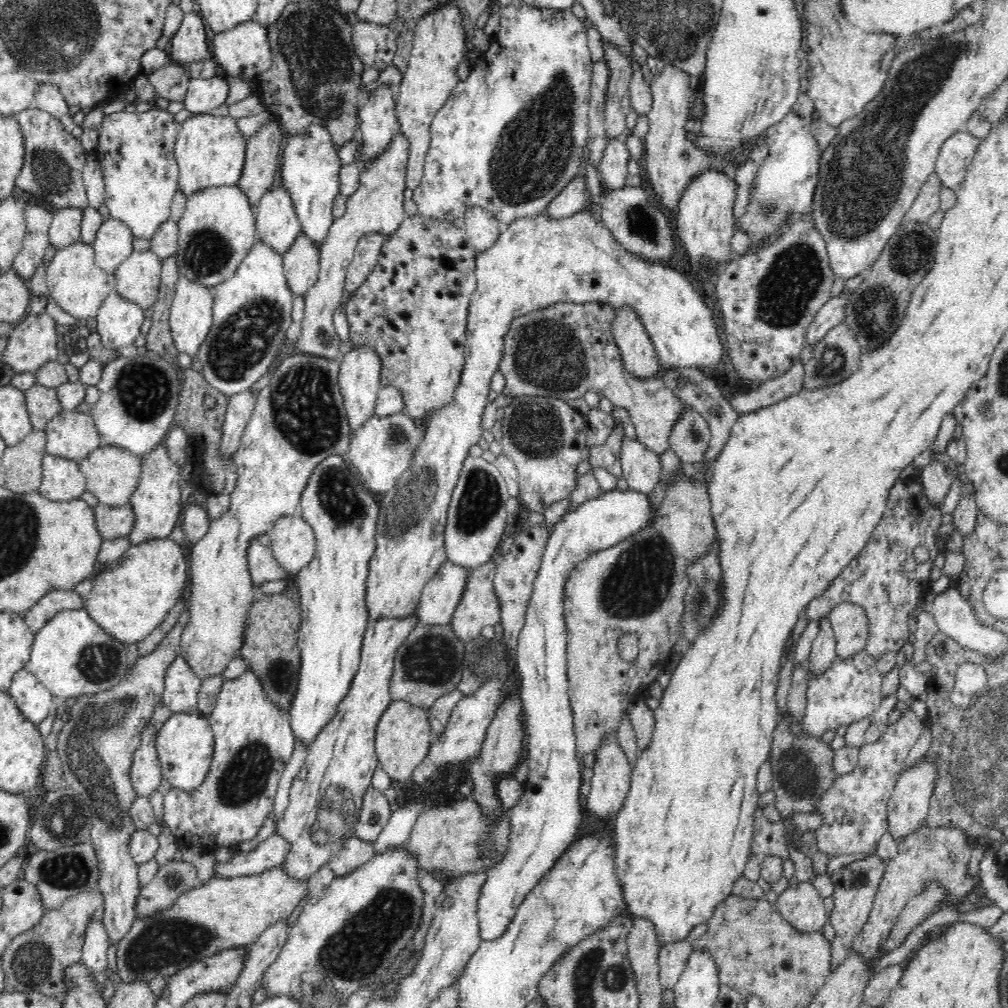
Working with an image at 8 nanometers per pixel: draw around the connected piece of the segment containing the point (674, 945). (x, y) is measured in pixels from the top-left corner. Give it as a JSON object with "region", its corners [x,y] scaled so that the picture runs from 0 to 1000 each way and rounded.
{"region":[[[683,932],[655,938],[653,948],[654,973],[659,983],[668,982],[673,970],[675,970],[675,966],[681,960],[687,941],[687,935]]]}

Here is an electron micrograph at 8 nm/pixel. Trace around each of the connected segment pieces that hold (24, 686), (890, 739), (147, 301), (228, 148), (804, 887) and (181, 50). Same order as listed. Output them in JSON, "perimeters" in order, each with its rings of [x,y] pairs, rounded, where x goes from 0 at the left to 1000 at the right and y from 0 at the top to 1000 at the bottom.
{"perimeters":[[[[25,663],[14,669],[8,688],[24,712],[36,719],[51,707],[58,695],[38,672]]],[[[893,679],[888,689],[891,695],[901,699],[901,706],[895,708],[889,717],[881,720],[869,736],[852,741],[849,763],[841,768],[831,769],[823,784],[818,786],[813,796],[810,796],[809,804],[817,813],[809,825],[812,845],[820,847],[823,851],[836,847],[867,846],[872,833],[879,827],[881,794],[885,791],[890,773],[895,767],[897,755],[913,732],[917,721],[916,714],[910,711],[904,702],[908,692],[907,687]]],[[[131,249],[113,270],[114,289],[126,300],[149,307],[158,294],[161,258],[153,249]]],[[[192,113],[178,123],[173,143],[173,155],[177,160],[177,185],[185,194],[208,186],[236,184],[242,167],[245,139],[238,133],[234,118],[230,115]]],[[[805,873],[783,879],[770,894],[773,906],[796,926],[813,924],[821,914],[816,890]]],[[[195,12],[182,14],[182,20],[167,45],[171,62],[185,65],[192,61],[209,58],[206,46],[205,25]]]]}

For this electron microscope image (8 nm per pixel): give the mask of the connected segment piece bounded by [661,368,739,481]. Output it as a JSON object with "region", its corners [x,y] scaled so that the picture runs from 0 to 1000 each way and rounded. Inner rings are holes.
{"region":[[[666,365],[659,373],[657,378],[661,383],[669,389],[669,391],[678,397],[679,401],[694,410],[701,418],[705,429],[705,436],[703,437],[702,446],[698,450],[698,456],[694,460],[681,460],[678,463],[678,468],[685,475],[685,477],[700,476],[702,470],[702,458],[708,456],[713,451],[713,448],[720,442],[726,423],[732,418],[733,412],[726,406],[723,399],[712,387],[710,380],[704,375],[700,375],[700,370],[692,365]]]}

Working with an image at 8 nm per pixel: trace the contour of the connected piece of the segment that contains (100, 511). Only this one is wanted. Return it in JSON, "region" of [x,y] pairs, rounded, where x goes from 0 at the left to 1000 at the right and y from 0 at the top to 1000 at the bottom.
{"region":[[[97,500],[93,504],[95,523],[102,535],[127,532],[133,522],[133,505],[127,501],[108,503]]]}

